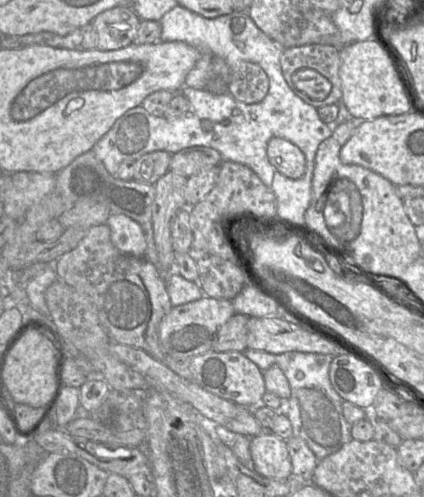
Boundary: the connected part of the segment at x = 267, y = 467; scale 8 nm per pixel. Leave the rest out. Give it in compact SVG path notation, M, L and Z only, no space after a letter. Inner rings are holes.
M264 431L250 441L251 466L259 475L277 481L292 478L287 441Z

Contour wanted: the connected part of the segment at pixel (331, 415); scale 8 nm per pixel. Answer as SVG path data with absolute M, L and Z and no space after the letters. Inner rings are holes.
M246 349L244 355L261 371L278 365L287 378L291 395L285 402L285 414L291 422L293 436L301 438L316 456L317 460L337 452L352 440L350 425L344 418L342 398L333 389L329 380L329 367L334 356L326 354L285 352L271 354L265 351Z

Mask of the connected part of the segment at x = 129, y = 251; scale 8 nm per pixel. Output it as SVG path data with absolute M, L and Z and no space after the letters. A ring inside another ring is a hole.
M111 214L105 224L110 229L111 242L120 252L137 258L144 257L146 253L146 241L139 223L123 214Z

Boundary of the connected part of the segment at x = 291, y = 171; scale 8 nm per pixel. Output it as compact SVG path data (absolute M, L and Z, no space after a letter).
M273 137L267 143L267 158L274 169L290 179L299 179L305 173L305 156L291 141Z

